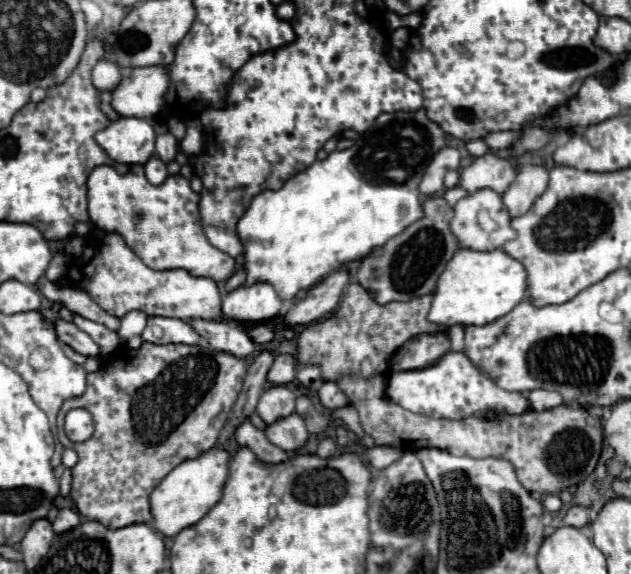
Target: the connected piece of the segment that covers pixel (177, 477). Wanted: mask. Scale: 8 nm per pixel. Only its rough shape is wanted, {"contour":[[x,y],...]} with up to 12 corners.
{"contour":[[224,448],[180,462],[150,496],[154,528],[176,536],[222,498]]}

